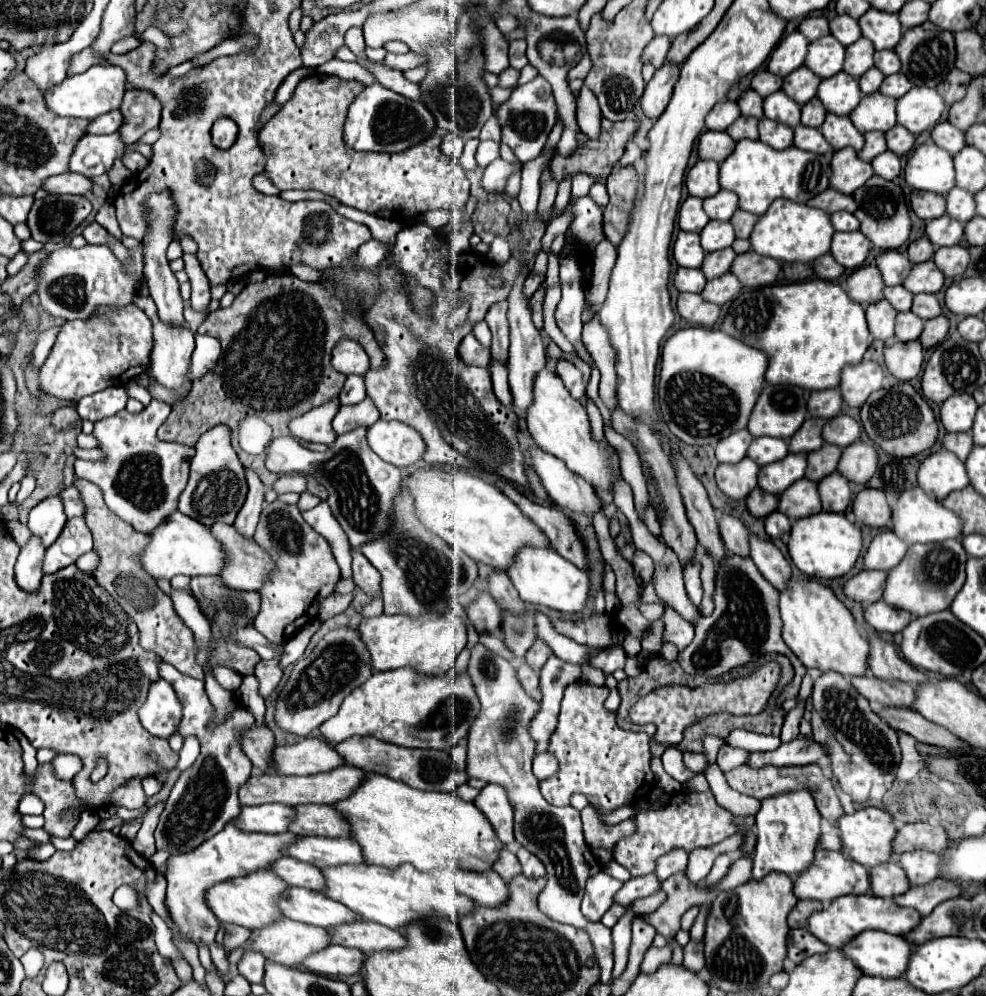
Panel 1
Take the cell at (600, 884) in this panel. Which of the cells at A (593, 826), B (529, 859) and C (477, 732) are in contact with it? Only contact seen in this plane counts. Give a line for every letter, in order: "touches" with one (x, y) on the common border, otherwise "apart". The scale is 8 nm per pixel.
A: apart
B: apart
C: touches (583, 896)

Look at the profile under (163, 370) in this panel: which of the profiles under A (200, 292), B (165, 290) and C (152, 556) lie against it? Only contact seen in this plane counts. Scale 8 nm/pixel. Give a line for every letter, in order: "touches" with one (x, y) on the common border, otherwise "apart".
A: apart
B: touches (160, 317)
C: apart

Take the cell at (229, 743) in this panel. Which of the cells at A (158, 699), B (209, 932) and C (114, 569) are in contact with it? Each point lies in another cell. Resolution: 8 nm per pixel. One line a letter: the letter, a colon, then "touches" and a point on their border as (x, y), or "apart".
A: touches (178, 698)
B: touches (205, 840)
C: touches (182, 672)

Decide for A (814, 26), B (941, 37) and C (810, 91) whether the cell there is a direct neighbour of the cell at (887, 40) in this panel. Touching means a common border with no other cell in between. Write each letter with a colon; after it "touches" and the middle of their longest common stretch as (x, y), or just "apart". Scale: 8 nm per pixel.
A: apart
B: touches (899, 40)
C: apart

